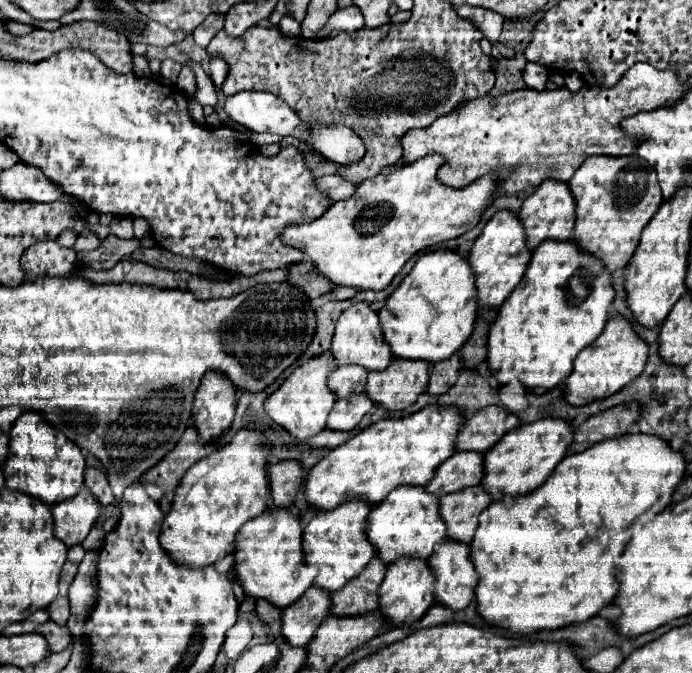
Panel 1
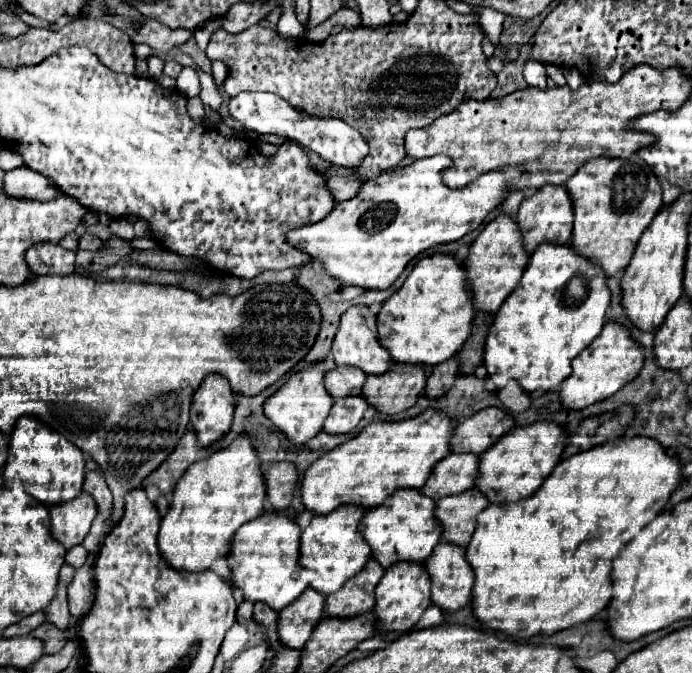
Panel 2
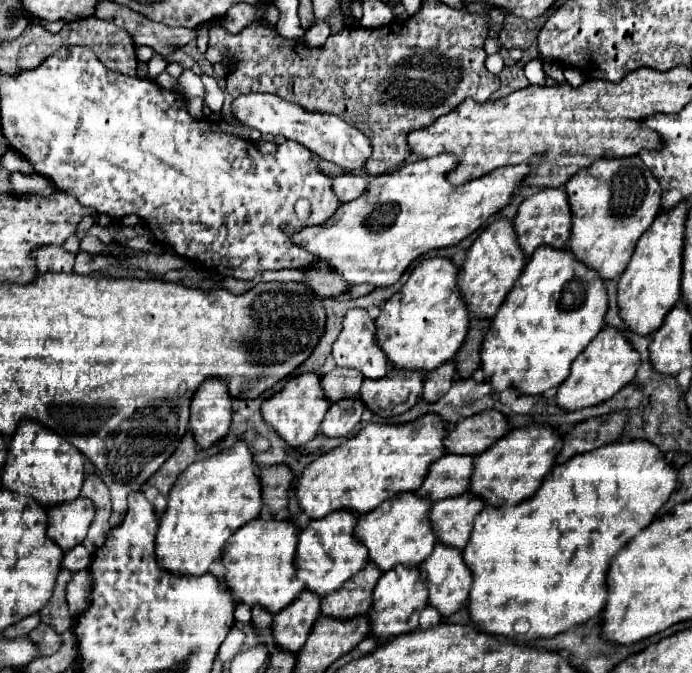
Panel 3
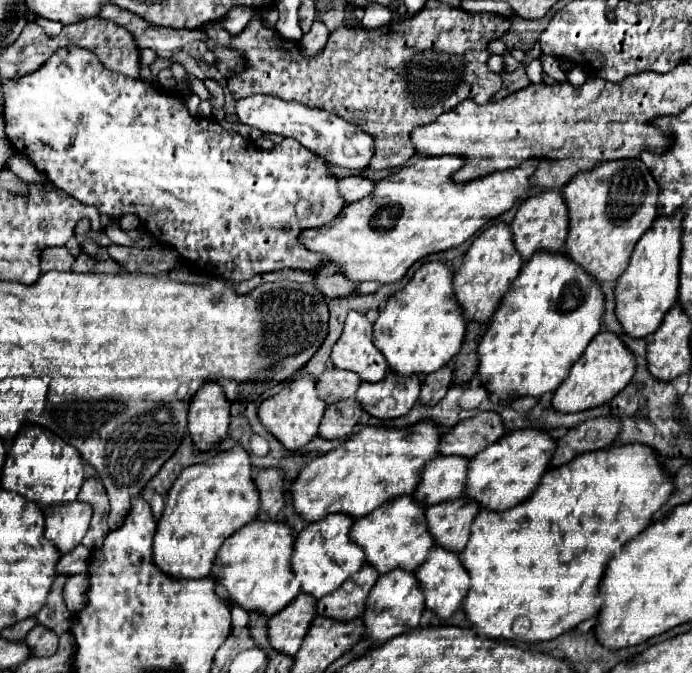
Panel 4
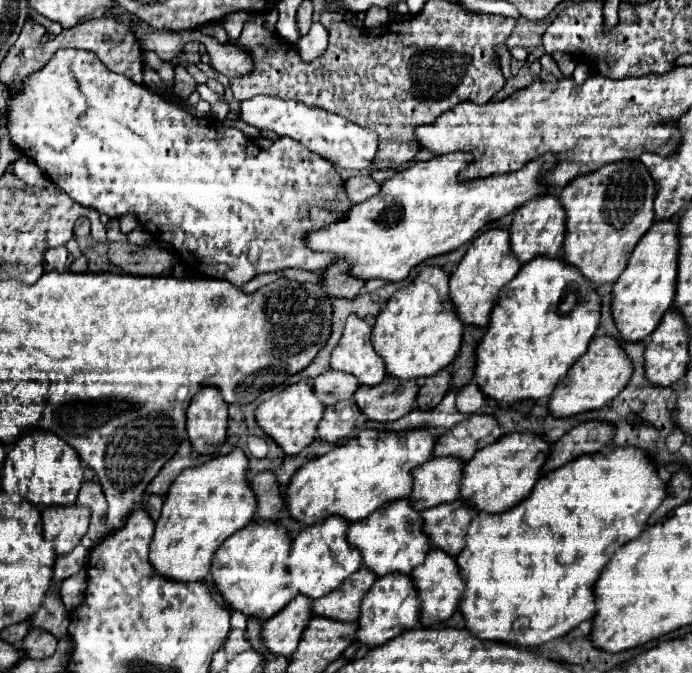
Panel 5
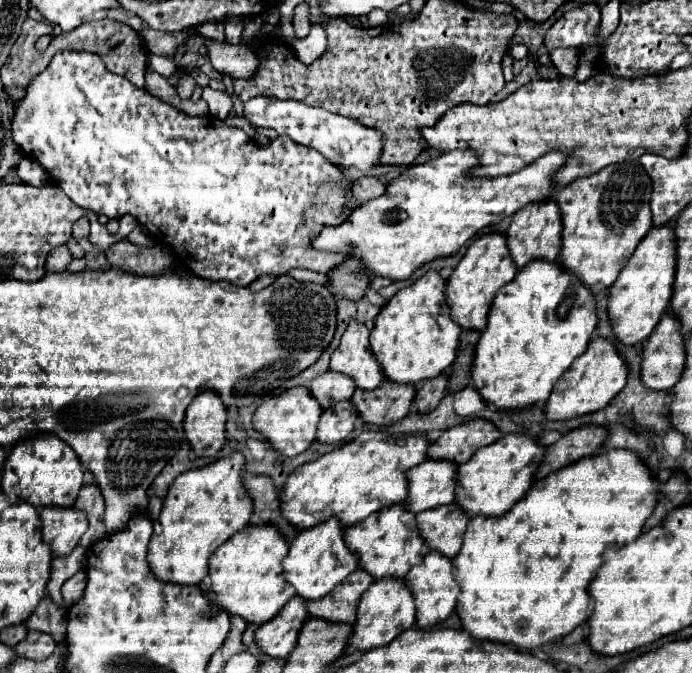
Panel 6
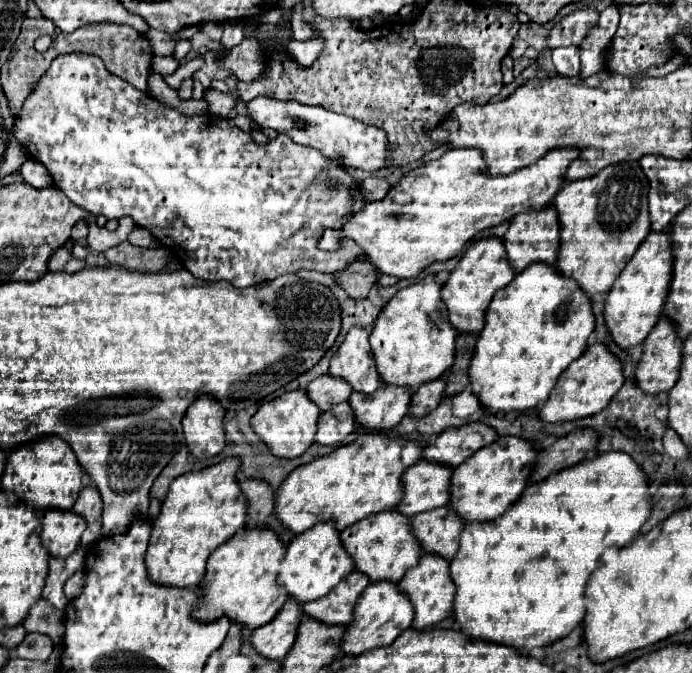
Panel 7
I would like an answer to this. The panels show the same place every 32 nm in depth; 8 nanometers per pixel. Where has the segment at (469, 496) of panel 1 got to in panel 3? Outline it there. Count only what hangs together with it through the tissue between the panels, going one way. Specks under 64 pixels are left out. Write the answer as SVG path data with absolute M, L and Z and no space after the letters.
M464 492L454 498L444 498L432 506L432 524L440 528L440 542L456 548L464 548L470 540L474 518L486 506L480 496Z

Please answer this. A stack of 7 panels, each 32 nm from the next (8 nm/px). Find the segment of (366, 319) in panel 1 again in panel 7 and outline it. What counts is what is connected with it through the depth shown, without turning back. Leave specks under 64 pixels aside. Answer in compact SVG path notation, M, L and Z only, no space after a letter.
M352 326L344 336L344 342L330 360L330 374L342 376L358 392L374 392L382 384L364 326Z

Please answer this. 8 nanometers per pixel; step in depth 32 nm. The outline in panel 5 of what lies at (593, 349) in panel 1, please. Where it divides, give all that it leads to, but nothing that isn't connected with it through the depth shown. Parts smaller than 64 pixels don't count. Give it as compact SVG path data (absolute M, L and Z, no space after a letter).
M608 334L594 336L584 356L580 356L580 360L576 360L576 364L570 368L568 378L552 392L550 412L554 416L576 416L606 406L618 392L624 390L632 376L632 370L634 370L632 360L616 338Z

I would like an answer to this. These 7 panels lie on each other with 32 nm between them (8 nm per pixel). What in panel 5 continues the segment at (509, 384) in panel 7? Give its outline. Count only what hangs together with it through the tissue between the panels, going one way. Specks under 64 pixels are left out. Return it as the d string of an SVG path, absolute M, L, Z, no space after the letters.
M532 258L500 292L488 330L476 348L476 382L482 392L508 406L550 396L596 334L600 308L598 290L578 268L560 258Z

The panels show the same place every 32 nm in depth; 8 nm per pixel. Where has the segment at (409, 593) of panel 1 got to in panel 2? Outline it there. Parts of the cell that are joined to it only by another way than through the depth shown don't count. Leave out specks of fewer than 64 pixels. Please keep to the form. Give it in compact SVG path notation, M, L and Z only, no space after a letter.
M398 562L392 564L384 578L380 580L378 588L376 588L376 608L374 608L374 616L376 620L380 620L380 632L408 632L416 626L416 622L420 620L422 612L432 604L432 580L430 574L426 572L422 562Z

